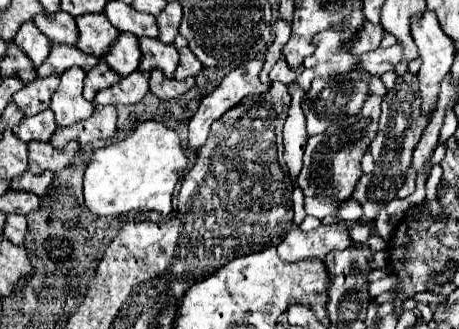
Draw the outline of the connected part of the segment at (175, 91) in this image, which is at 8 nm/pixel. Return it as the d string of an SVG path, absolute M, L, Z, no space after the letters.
M153 70L149 86L151 86L151 92L159 100L173 100L173 98L183 96L187 90L191 90L195 86L195 78L187 78L187 80L179 82L179 80L163 78L163 74L159 74L159 70Z

